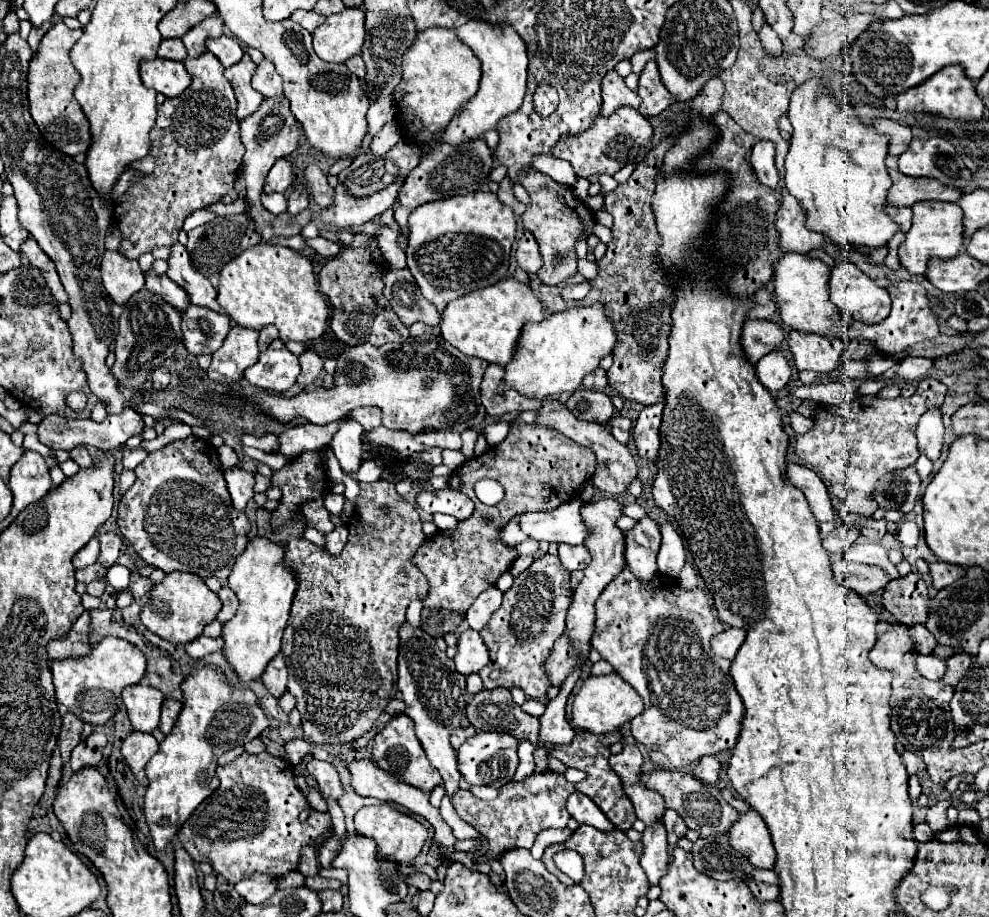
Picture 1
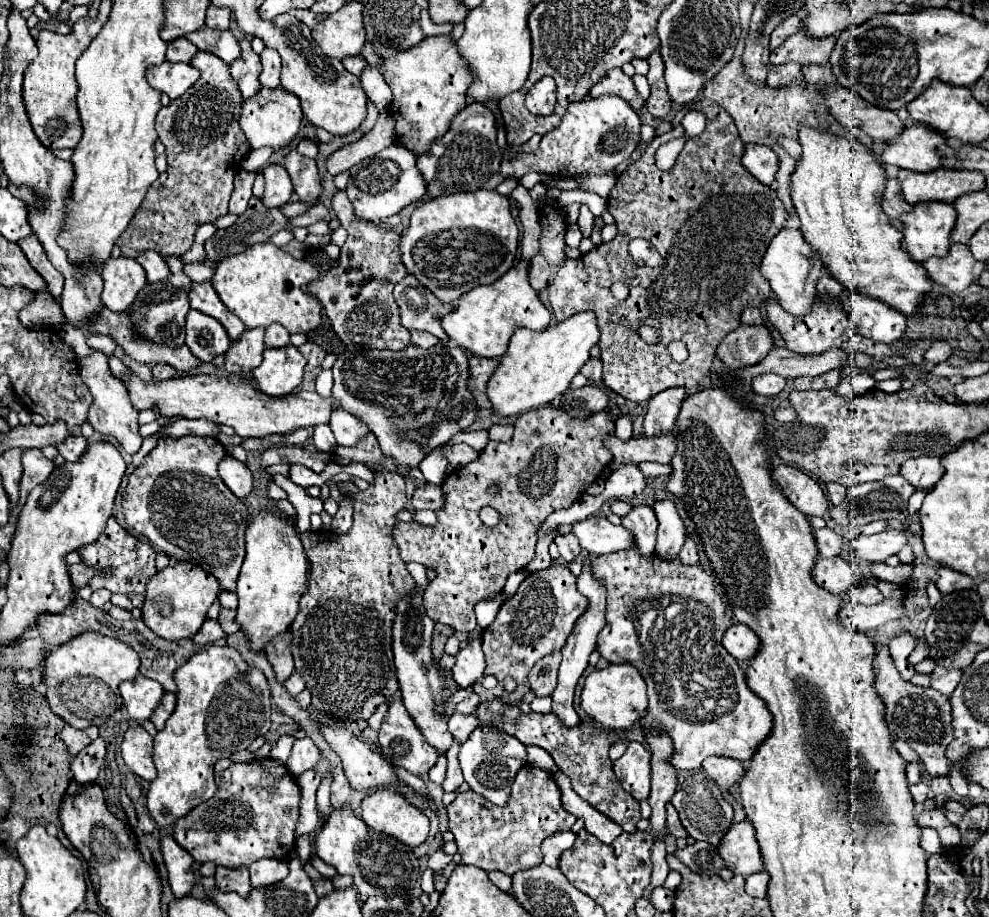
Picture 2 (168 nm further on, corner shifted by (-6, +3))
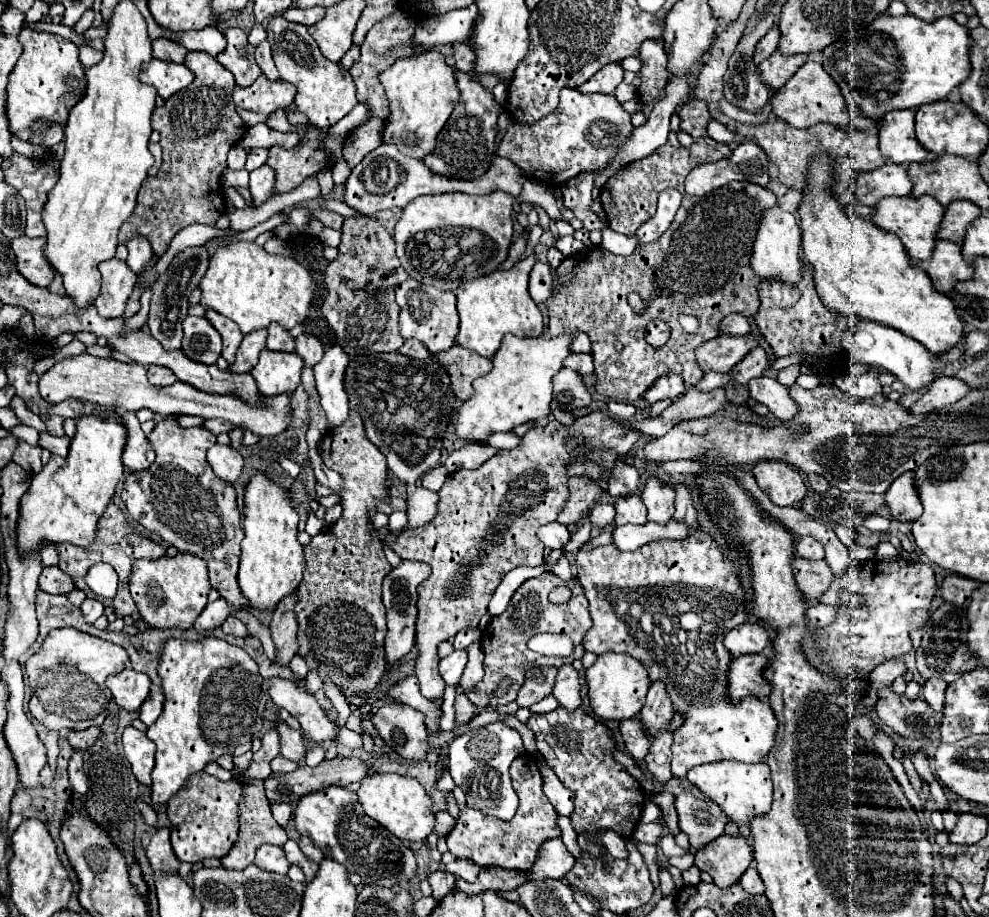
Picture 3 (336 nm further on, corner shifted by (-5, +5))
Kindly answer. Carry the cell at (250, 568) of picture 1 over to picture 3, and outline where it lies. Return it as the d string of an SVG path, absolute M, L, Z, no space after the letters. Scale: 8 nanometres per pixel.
M256 473L244 491L244 539L240 555L238 583L250 607L268 611L278 605L282 597L294 593L304 571L304 549L298 543L298 513L292 505L290 493L270 481L264 473Z

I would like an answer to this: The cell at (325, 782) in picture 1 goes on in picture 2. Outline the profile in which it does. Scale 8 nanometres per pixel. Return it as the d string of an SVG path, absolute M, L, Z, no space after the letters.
M305 737L305 739L295 741L293 751L291 751L285 765L289 767L289 771L293 775L299 775L307 769L315 769L319 761L321 761L321 751L317 749L317 745L309 737Z

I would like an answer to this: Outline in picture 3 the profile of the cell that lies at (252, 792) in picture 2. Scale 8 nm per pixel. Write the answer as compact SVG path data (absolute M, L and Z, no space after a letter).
M202 771L192 773L192 777L188 777L188 781L184 783L184 789L180 789L168 801L172 849L180 861L198 863L206 857L222 859L224 853L228 853L228 849L232 847L232 841L236 841L240 793L242 793L242 783L234 779L222 783Z

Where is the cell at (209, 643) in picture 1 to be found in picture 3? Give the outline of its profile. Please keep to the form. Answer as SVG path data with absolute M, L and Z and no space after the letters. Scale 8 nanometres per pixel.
M220 597L220 599L216 599L216 601L212 601L212 603L208 603L208 605L204 607L204 611L202 611L202 613L198 615L198 619L194 621L194 629L196 629L198 633L212 631L212 629L220 627L230 613L232 613L232 607Z

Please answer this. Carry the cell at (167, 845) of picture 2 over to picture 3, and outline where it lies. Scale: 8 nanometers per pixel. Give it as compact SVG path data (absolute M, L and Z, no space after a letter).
M160 827L152 835L150 843L146 845L146 857L154 871L160 873L178 873L180 861L176 859L172 847L170 847L170 829Z

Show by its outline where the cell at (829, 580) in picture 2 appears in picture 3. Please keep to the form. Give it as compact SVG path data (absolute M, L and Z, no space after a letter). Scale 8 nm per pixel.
M796 557L792 561L792 571L794 571L794 581L802 597L808 601L818 599L830 587L830 581L834 579L834 573L824 559L808 561L808 559Z

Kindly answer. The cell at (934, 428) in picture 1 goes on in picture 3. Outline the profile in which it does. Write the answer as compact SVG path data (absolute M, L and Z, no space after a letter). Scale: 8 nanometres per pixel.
M914 473L898 477L884 493L884 501L892 519L900 523L914 523L922 515L922 505L914 489Z

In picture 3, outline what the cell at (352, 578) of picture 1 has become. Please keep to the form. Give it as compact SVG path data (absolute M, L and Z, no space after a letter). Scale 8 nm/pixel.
M350 411L348 421L344 421L340 427L330 429L324 435L322 441L324 449L324 463L342 475L342 517L324 533L312 537L310 545L304 549L306 553L306 567L304 577L296 589L298 603L296 603L296 615L298 615L298 643L300 643L300 655L304 655L310 669L316 669L320 677L326 675L338 685L338 689L344 695L356 695L360 691L372 691L384 669L384 633L386 633L386 613L384 605L380 601L380 589L384 577L390 573L390 563L386 561L386 555L382 551L382 543L376 539L376 529L370 523L370 515L376 513L374 499L376 497L388 497L384 489L384 479L388 475L386 457L378 451L378 447L366 437L364 423L356 411Z

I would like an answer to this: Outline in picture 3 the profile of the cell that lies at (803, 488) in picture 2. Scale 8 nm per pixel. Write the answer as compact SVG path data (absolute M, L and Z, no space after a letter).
M760 461L750 471L758 487L776 505L796 505L806 495L806 485L802 475L788 463L780 461Z

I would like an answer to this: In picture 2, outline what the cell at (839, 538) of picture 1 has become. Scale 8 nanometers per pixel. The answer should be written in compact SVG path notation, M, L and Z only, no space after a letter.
M829 527L815 531L815 539L819 545L819 555L821 557L837 557L843 551L845 545L845 537Z

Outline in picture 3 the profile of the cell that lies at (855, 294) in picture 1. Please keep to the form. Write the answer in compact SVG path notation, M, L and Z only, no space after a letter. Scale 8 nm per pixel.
M860 321L854 327L854 341L856 341L854 355L860 363L888 369L910 391L918 393L920 389L924 389L936 379L936 367L934 361L930 359L930 353L918 341L904 337L904 333L896 333L896 329L888 329L884 325L872 325L872 321Z

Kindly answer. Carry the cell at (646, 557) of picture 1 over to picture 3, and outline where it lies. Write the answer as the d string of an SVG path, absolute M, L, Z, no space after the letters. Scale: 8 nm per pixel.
M636 493L620 497L614 503L614 509L616 509L616 517L614 517L616 525L626 525L626 523L644 525L646 523L646 507Z

